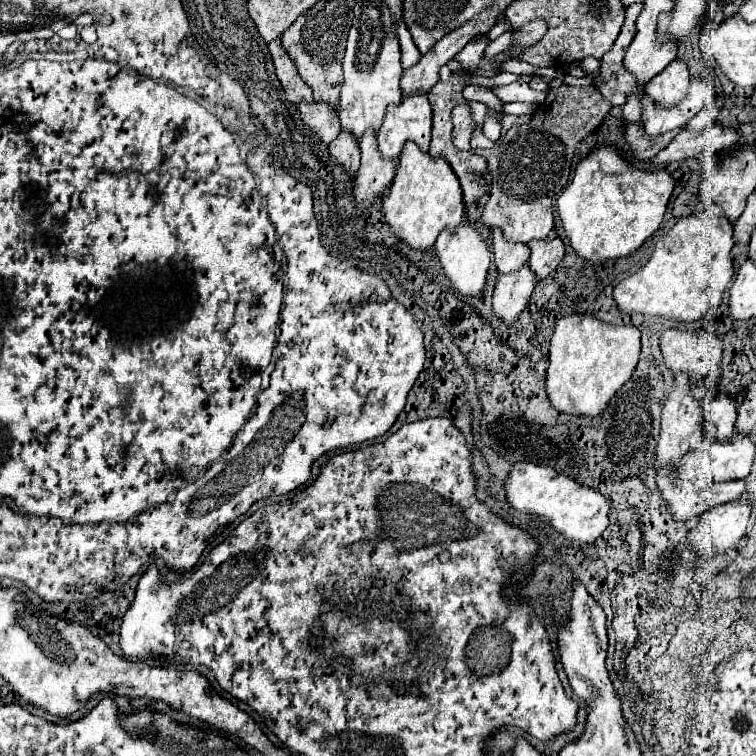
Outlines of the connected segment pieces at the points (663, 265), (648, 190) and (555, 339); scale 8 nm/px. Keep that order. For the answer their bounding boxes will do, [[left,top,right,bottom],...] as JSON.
[[614,212,734,322],[558,146,674,262],[546,314,640,416]]

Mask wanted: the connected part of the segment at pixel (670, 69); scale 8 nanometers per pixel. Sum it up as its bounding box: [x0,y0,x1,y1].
[646,58,690,106]

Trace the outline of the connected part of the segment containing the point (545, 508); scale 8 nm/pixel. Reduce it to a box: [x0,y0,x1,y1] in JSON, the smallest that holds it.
[506,462,610,542]

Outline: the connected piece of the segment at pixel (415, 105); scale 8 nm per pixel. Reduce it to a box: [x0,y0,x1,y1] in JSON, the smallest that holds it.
[378,92,432,162]

